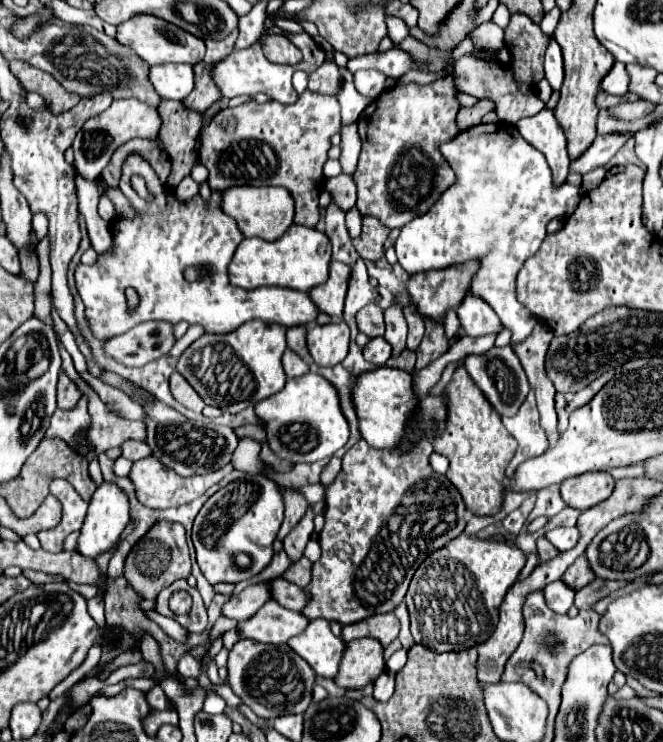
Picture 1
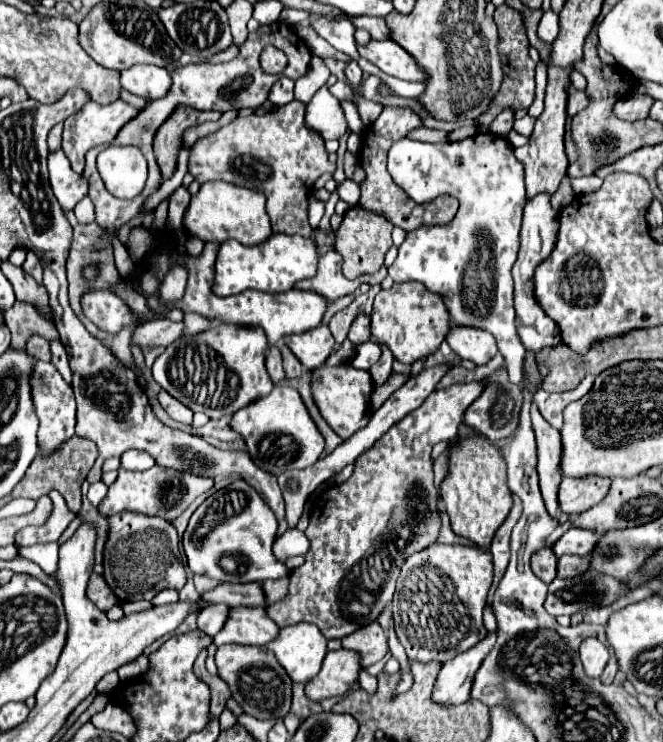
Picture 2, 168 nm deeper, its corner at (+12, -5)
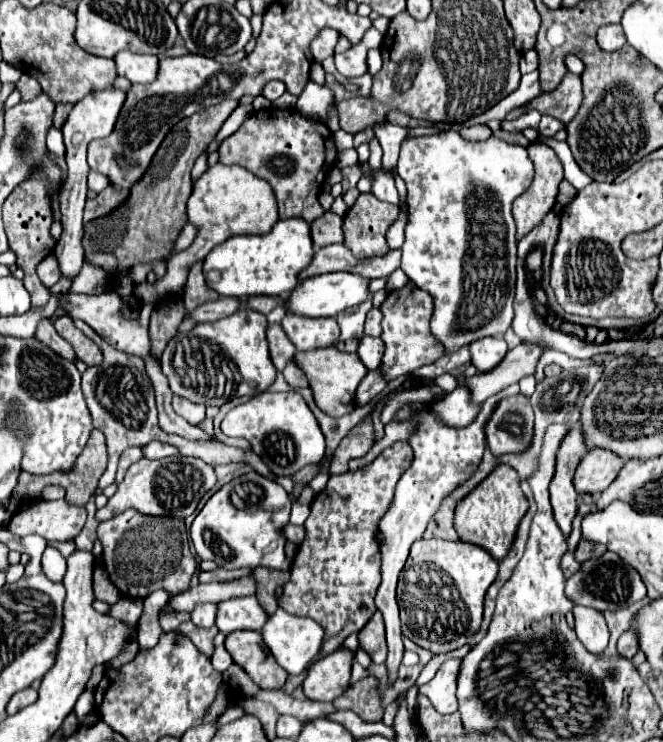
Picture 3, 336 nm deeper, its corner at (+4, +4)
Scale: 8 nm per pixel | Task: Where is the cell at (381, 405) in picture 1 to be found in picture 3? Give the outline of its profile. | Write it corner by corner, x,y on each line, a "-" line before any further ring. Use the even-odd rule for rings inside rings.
328,346
328,348
308,350
308,352
296,352
294,362
306,374
310,388
314,392
314,402
322,412
340,418
352,410
352,398
356,394
356,388
368,372
360,362
358,354
348,354
338,350
336,346

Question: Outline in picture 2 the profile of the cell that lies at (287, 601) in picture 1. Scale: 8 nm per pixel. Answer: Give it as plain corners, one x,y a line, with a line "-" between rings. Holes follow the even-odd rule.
220,583
216,589
204,593
202,599
208,603
226,603
230,607
266,607
266,595
260,583

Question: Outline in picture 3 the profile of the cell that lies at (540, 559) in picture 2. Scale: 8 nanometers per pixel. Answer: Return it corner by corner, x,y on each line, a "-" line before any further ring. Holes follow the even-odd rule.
570,552
564,554
564,558
562,558
562,570
564,570
566,578
570,578
574,572
580,570
580,562
576,562
574,554
570,554

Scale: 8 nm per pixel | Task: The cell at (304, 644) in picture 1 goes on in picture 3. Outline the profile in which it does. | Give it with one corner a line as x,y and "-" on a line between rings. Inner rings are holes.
278,606
278,610
266,620
264,628
262,628
262,636
264,636
264,646
268,648
268,652
274,656
274,660
288,672
288,674
300,674
302,670
306,670
308,662
314,658
314,654
320,652
322,646
322,628
312,622
310,618
302,618
302,616
292,616
286,610
282,610

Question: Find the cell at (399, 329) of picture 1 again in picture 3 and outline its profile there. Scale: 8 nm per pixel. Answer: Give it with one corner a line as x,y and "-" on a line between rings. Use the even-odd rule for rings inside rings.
372,370
366,374
364,382
360,382
358,390
356,390
356,396
354,396
354,406
356,408
362,408
366,404
370,404
376,396
382,394
382,390
386,388
384,380
380,378
380,370

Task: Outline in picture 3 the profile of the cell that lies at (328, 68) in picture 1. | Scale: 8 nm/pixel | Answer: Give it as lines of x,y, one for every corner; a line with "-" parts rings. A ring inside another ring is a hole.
276,80
268,82
268,84
262,88
262,96
268,98
270,102
274,102
276,98
280,98
284,92
286,92
286,90
284,90
284,84
282,84
282,82
276,82

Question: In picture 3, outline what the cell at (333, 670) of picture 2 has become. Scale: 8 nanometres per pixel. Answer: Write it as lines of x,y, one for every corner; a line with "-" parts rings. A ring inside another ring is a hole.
340,648
330,656
318,660
308,670
302,690
308,700
332,702
350,686
350,666
354,652

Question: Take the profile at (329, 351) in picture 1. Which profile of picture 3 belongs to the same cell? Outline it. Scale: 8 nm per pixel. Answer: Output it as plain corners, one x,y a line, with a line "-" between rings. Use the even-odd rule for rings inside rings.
286,314
282,328
296,346
296,350
314,350
336,344
340,328
336,318
306,318
298,314

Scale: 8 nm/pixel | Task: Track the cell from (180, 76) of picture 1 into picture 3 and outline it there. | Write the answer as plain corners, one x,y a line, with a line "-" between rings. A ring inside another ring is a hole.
122,50
114,56
114,62
118,76
128,78
132,84
148,84
152,82
152,78
156,78
158,58
152,54
134,54

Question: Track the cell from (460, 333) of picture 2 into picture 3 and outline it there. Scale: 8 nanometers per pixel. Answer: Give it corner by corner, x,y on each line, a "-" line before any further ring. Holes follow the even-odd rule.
482,338
480,342
470,344
472,364
482,374
496,368
504,360
506,352
508,352
508,346
502,338

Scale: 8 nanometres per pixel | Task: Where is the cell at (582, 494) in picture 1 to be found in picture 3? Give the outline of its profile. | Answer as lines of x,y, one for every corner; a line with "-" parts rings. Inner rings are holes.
604,448
588,450
574,476
574,486
578,494
604,492
618,476
622,466
624,466
624,460
618,458
618,454
612,454
610,450
604,450

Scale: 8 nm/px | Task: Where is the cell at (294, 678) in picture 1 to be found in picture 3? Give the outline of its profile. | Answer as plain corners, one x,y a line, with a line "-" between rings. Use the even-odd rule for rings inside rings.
240,630
226,636
224,642
230,652
234,664
238,664
252,680
260,684
264,690
280,690
284,686
284,678
288,678
286,670
276,666
276,660
262,646
262,634
254,630

